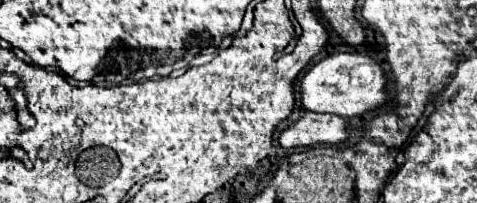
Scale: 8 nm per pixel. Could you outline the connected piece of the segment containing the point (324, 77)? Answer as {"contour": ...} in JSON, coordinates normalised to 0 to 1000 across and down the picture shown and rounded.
{"contour":[[[751,261],[692,271],[662,310],[633,379],[633,507],[646,547],[658,557],[700,557],[717,576],[763,567],[771,547],[813,517],[809,369],[801,330],[771,271]]]}

